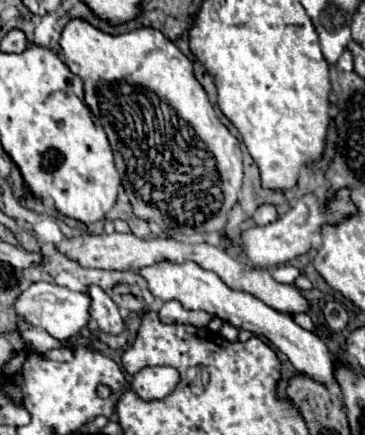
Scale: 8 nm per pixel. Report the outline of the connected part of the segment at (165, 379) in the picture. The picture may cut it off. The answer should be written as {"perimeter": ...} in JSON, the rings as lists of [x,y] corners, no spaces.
{"perimeter":[[[147,367],[133,375],[133,391],[143,401],[163,399],[179,383],[179,373],[173,367]]]}

